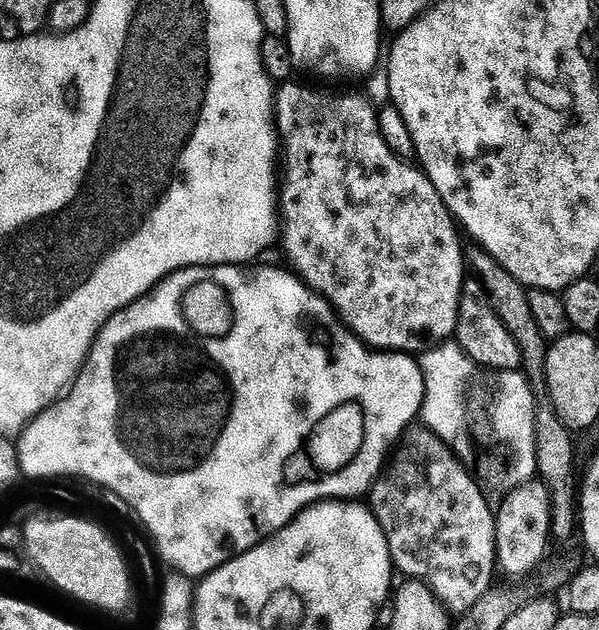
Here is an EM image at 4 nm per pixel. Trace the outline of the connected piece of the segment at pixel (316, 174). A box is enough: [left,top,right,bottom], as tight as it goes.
[275,80,467,352]

